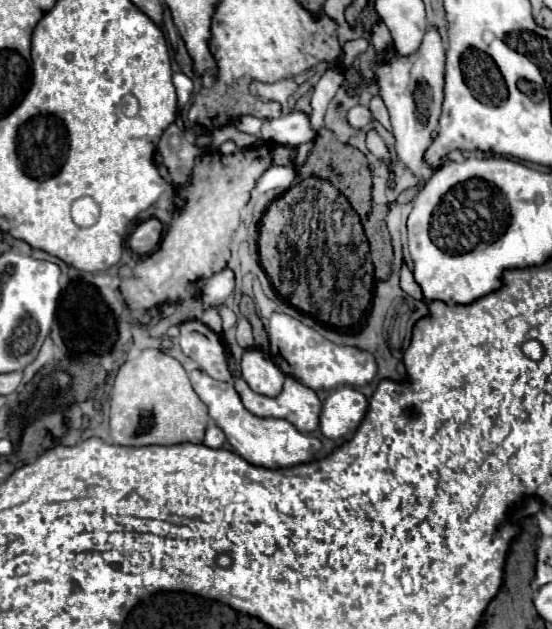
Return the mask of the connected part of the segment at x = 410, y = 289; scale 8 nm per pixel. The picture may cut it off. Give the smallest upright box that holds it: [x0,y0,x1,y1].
[400,262,425,300]

